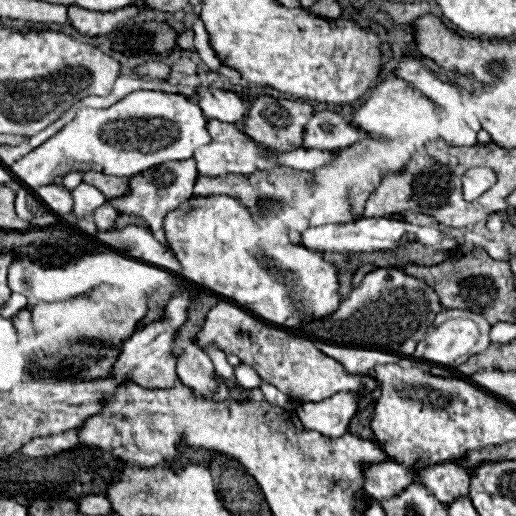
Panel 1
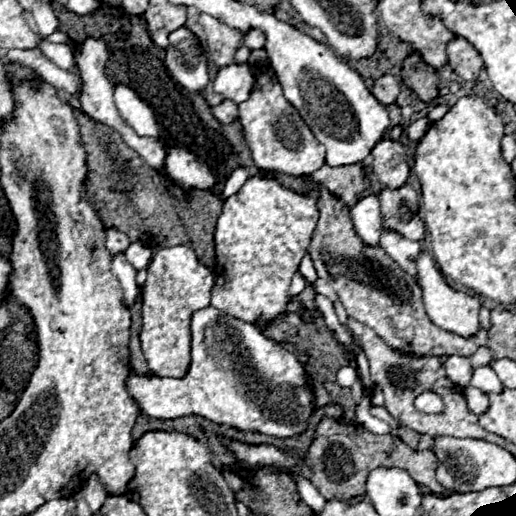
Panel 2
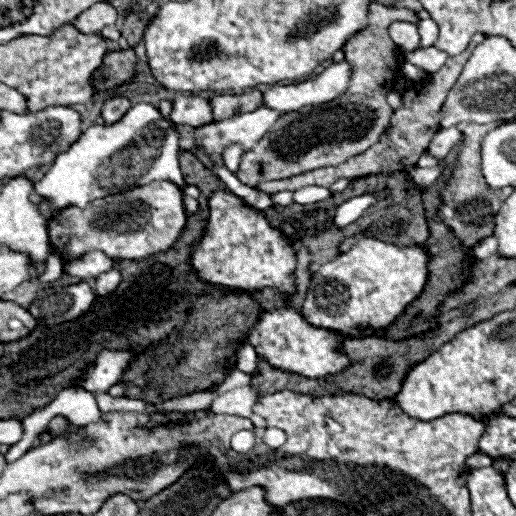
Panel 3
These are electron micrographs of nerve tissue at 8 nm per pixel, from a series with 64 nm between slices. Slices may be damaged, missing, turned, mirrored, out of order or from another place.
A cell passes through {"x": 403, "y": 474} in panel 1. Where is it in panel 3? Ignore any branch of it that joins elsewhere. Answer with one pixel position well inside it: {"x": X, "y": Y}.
{"x": 479, "y": 460}

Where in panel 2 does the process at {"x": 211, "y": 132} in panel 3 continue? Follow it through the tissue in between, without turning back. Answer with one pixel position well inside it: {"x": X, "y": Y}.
{"x": 404, "y": 253}

